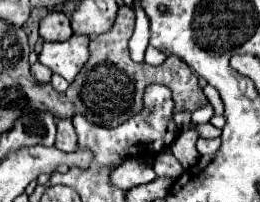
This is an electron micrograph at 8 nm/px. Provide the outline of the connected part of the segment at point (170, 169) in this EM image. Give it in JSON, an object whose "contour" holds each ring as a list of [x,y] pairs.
{"contour":[[[159,155],[159,157],[155,159],[153,169],[157,171],[157,177],[159,177],[159,175],[173,175],[173,179],[177,179],[177,177],[183,173],[181,163],[179,163],[177,157],[173,157],[173,155]]]}

